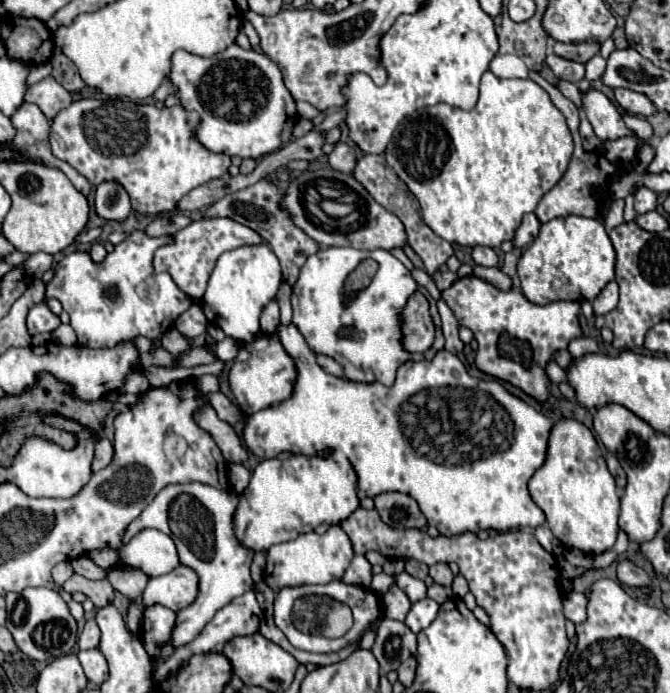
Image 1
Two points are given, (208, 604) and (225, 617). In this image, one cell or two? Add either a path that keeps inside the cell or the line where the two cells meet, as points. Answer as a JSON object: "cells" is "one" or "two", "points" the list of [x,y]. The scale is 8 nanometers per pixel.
{"cells":"two","points":[[174,649],[191,643],[205,628],[205,625],[213,619],[215,613],[221,607],[230,603],[235,597],[239,597],[239,595],[253,589]]}

